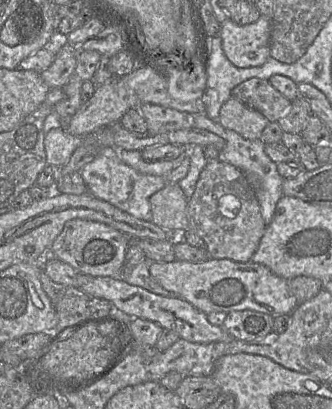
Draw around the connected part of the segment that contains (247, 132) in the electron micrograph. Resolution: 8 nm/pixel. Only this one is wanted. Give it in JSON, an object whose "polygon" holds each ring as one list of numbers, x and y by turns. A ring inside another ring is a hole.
{"polygon":[[233,97,222,105,218,122,248,140,260,139,262,131,270,123,261,113]]}

